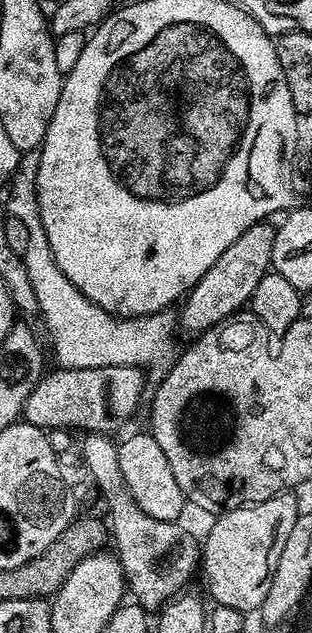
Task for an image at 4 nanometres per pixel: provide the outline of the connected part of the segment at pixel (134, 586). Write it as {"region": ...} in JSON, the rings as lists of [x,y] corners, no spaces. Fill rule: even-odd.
{"region":[[[87,433],[83,441],[83,461],[95,480],[95,489],[103,496],[103,505],[107,508],[106,524],[109,537],[115,541],[114,552],[123,566],[123,580],[136,602],[148,611],[158,610],[168,601],[180,596],[183,589],[197,573],[201,565],[201,545],[191,533],[182,529],[182,524],[174,521],[153,519],[137,507],[137,499],[129,495],[125,487],[125,475],[121,475],[119,466],[119,446],[106,433]]]}

